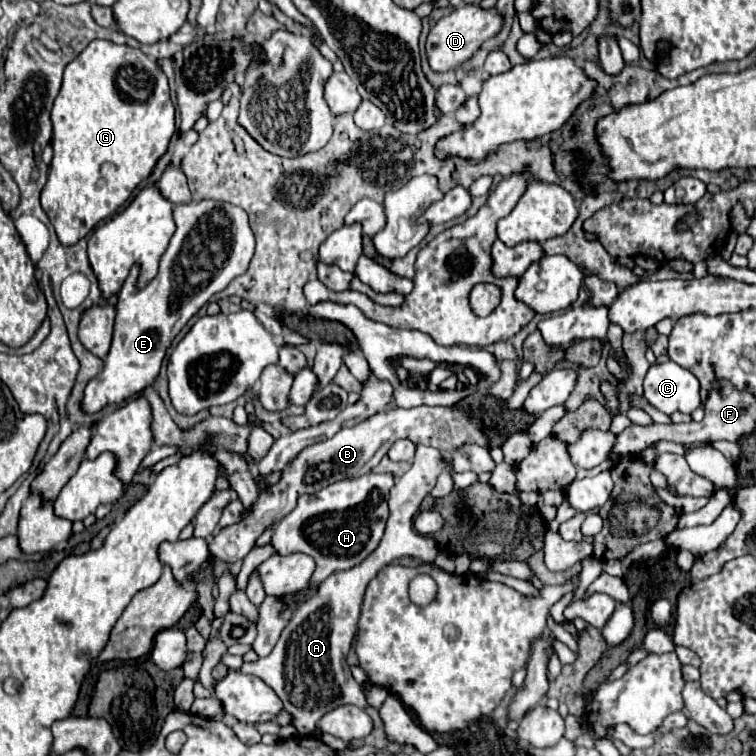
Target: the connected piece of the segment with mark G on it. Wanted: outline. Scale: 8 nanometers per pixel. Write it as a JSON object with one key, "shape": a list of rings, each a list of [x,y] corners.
{"shape":[[[94,39],[94,41],[66,67],[60,95],[56,97],[56,101],[53,103],[51,121],[53,127],[51,145],[54,155],[50,163],[50,169],[48,169],[48,181],[46,181],[44,189],[42,189],[42,209],[46,211],[50,223],[54,225],[54,231],[58,233],[60,243],[62,243],[62,245],[76,245],[76,241],[80,241],[82,237],[86,237],[100,219],[110,217],[118,207],[122,207],[122,205],[130,199],[132,191],[140,185],[140,181],[144,181],[146,177],[152,175],[158,159],[166,153],[168,143],[170,143],[170,137],[174,135],[174,105],[172,105],[172,101],[170,101],[170,91],[168,91],[166,75],[164,75],[164,71],[160,69],[160,65],[158,65],[156,61],[152,61],[148,55],[144,55],[140,49],[132,49],[132,47],[128,47],[128,45],[116,45],[116,43],[112,43],[112,41]]]}

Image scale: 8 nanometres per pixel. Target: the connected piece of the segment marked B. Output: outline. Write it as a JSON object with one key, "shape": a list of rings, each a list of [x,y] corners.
{"shape":[[[414,407],[414,409],[388,409],[382,413],[372,415],[370,419],[340,429],[334,437],[320,441],[316,445],[310,445],[308,449],[300,451],[288,469],[282,471],[282,477],[278,483],[268,485],[268,489],[260,489],[256,505],[252,509],[244,509],[244,517],[236,525],[228,525],[218,529],[210,541],[208,541],[208,561],[200,565],[200,571],[204,571],[212,561],[224,561],[228,565],[244,559],[250,549],[254,547],[256,539],[276,521],[280,521],[284,515],[288,515],[298,497],[304,493],[316,493],[336,481],[344,479],[356,479],[360,475],[366,475],[380,463],[380,459],[386,455],[390,445],[398,439],[410,439],[414,443],[432,445],[442,453],[448,453],[456,447],[462,447],[464,443],[478,443],[482,447],[488,445],[488,437],[492,435],[490,429],[484,431],[482,421],[468,419],[468,413],[464,413],[458,407]]]}

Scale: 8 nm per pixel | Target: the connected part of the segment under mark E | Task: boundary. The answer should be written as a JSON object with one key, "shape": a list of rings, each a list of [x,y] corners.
{"shape":[[[200,201],[200,203],[176,205],[174,221],[176,221],[176,231],[174,231],[166,251],[160,257],[158,275],[144,289],[136,291],[138,269],[132,269],[126,283],[122,285],[122,289],[118,293],[112,347],[104,359],[104,369],[94,379],[90,379],[84,389],[84,397],[80,401],[80,409],[84,413],[98,413],[102,407],[116,403],[116,401],[126,401],[134,395],[140,395],[146,387],[154,385],[158,379],[158,373],[160,373],[162,359],[164,359],[166,349],[170,347],[172,339],[190,321],[190,317],[194,313],[198,313],[198,309],[210,301],[212,295],[226,289],[230,285],[230,281],[236,279],[238,275],[244,275],[252,261],[256,239],[254,239],[254,233],[250,229],[248,215],[244,213],[244,209],[230,205],[230,203],[222,203],[222,201]]]}

